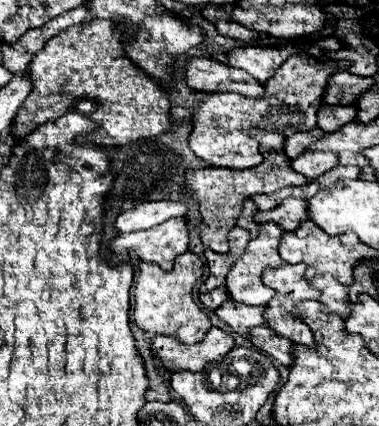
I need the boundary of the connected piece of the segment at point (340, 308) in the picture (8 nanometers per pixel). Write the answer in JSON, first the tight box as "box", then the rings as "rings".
{"box":[313,276,351,318],"rings":[[[315,276],[313,286],[321,292],[321,300],[325,304],[325,312],[337,312],[345,318],[345,314],[351,314],[351,302],[349,302],[349,288],[341,282],[337,282],[331,276]]]}

